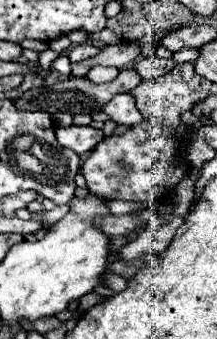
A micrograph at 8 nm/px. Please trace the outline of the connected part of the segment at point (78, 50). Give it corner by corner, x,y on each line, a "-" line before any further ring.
81,43
81,45
75,45
75,47
67,53
67,57
71,59
71,63
79,63
79,61
91,59
91,57
97,55
97,53
99,53
97,45
93,45
93,43

